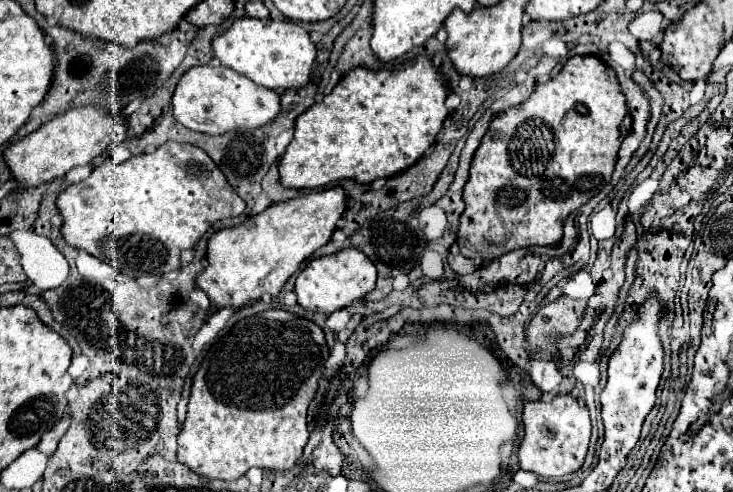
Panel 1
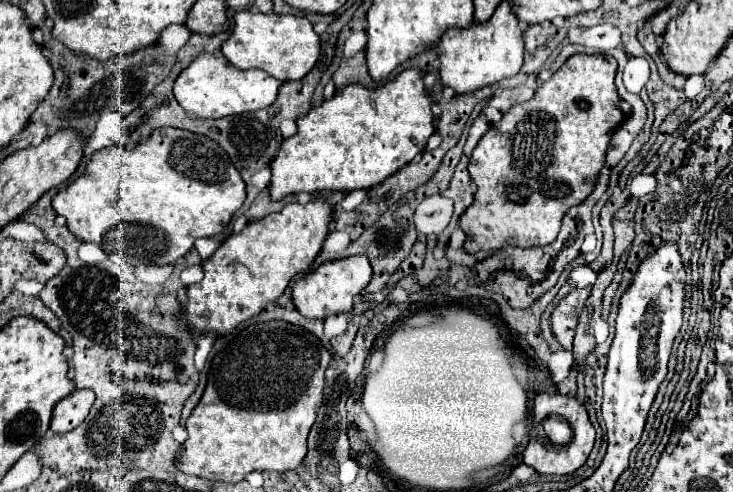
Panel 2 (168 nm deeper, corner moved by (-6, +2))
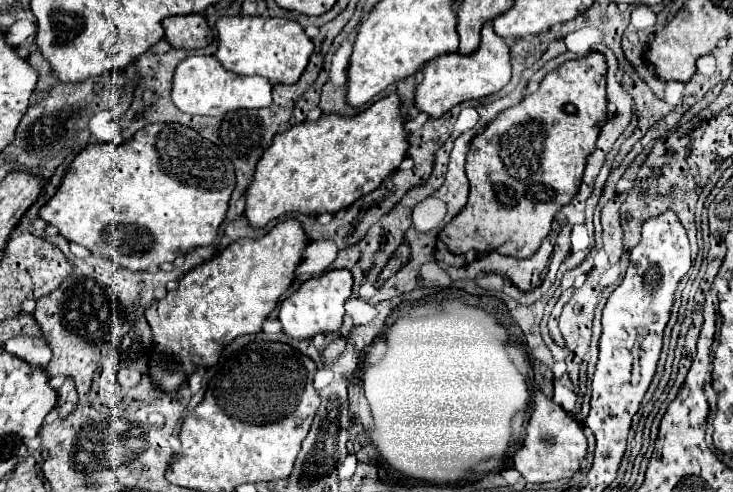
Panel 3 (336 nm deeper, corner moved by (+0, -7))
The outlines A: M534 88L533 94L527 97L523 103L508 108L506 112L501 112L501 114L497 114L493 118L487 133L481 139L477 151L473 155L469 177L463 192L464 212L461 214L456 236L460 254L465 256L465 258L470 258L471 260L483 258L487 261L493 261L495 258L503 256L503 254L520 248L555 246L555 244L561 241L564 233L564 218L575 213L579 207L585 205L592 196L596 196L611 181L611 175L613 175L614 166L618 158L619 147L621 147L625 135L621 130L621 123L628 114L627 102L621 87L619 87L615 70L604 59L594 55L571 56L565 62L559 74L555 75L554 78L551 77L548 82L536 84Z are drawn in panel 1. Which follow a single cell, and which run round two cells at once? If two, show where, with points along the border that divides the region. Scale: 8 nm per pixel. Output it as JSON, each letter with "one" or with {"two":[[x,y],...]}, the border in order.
{"A":"one"}

